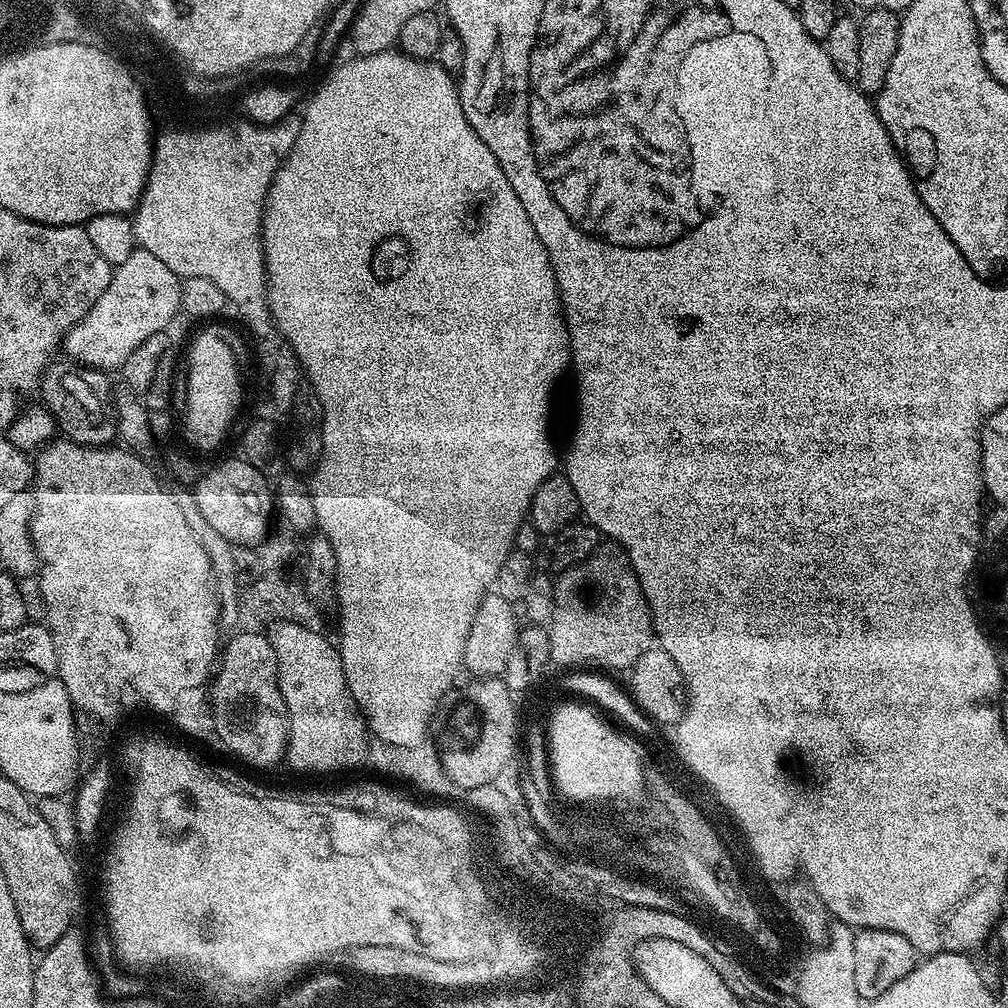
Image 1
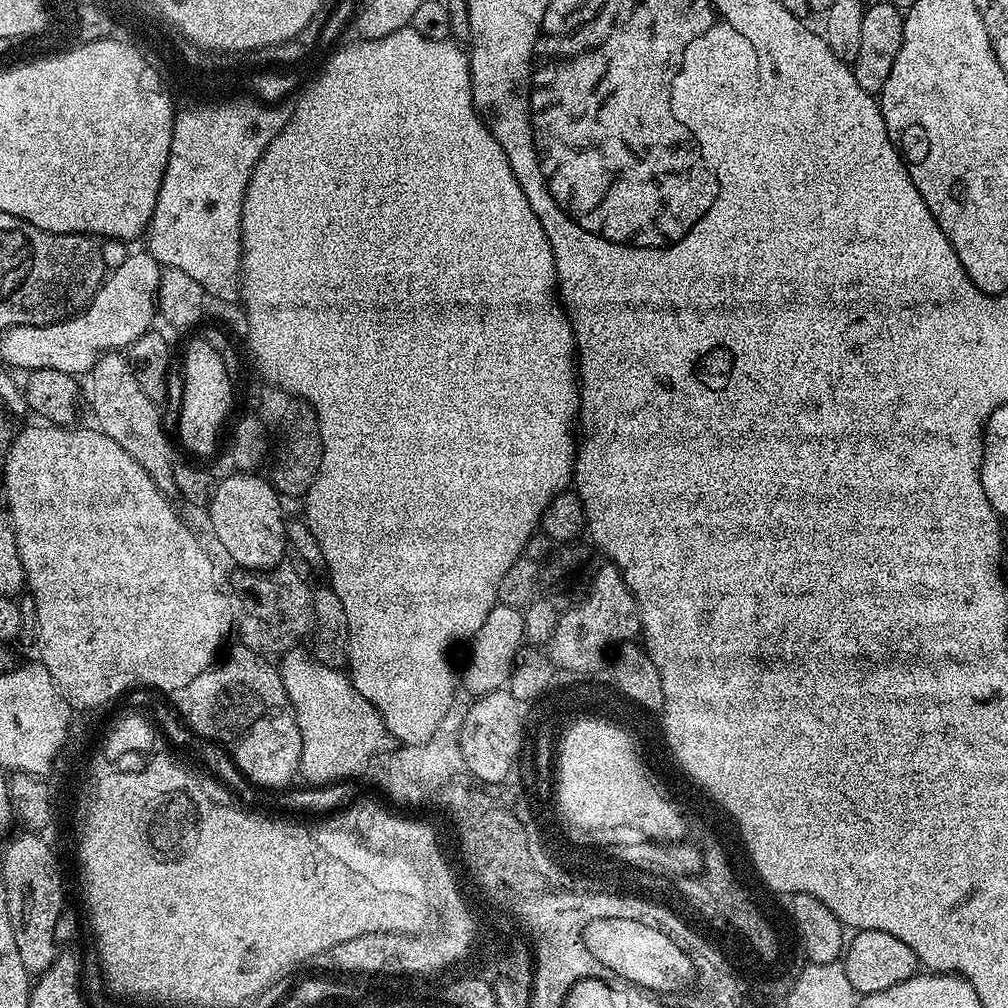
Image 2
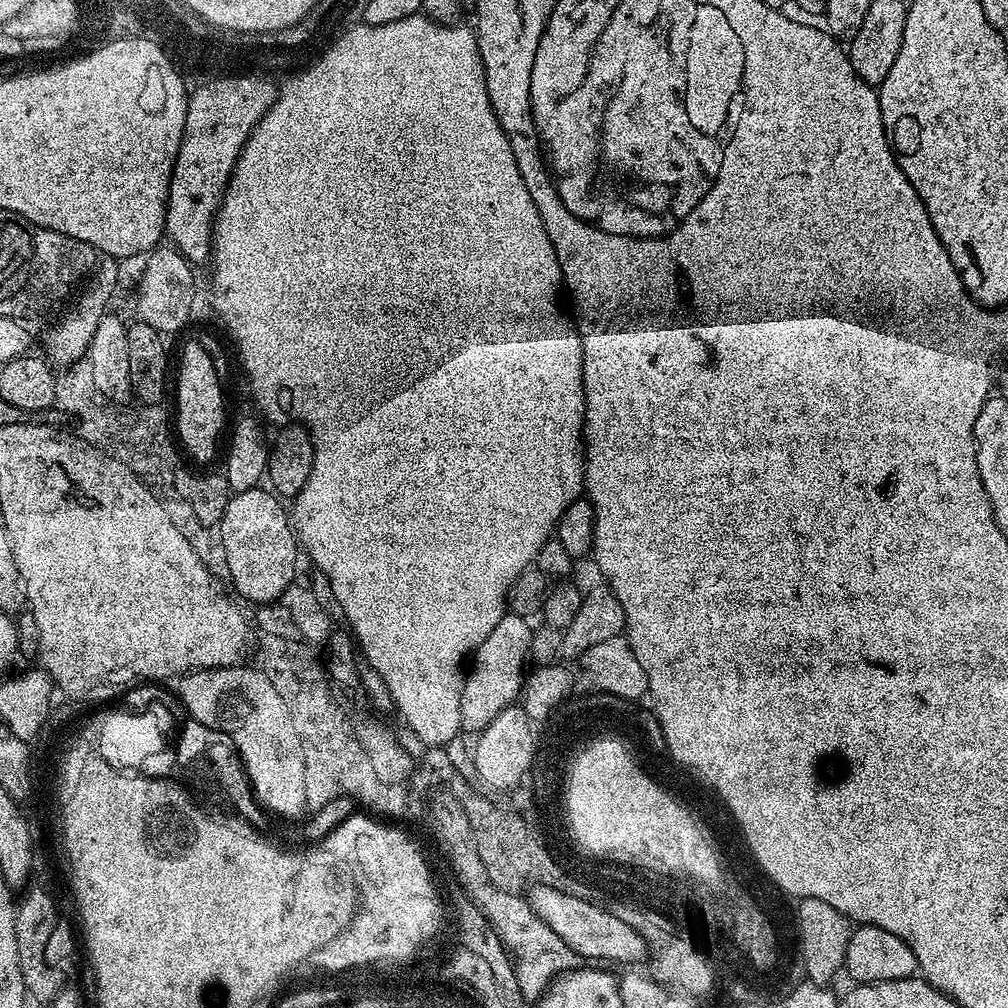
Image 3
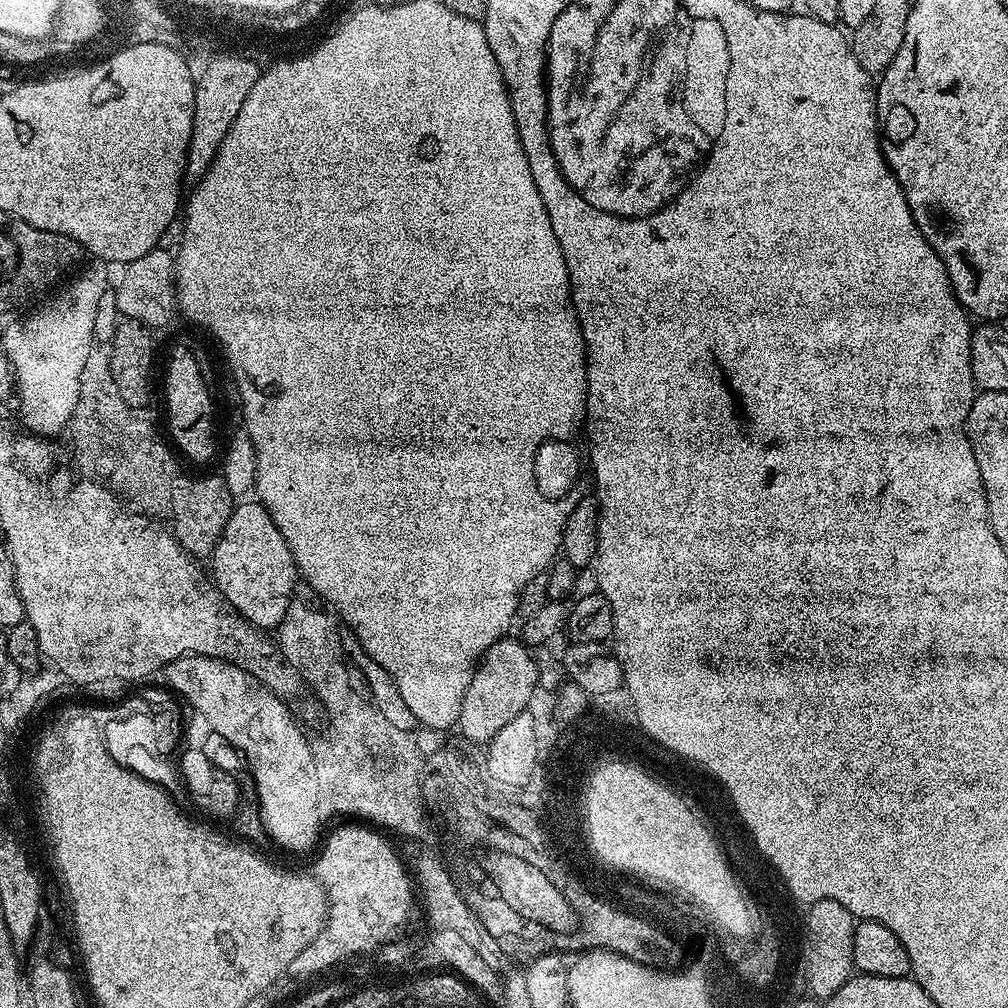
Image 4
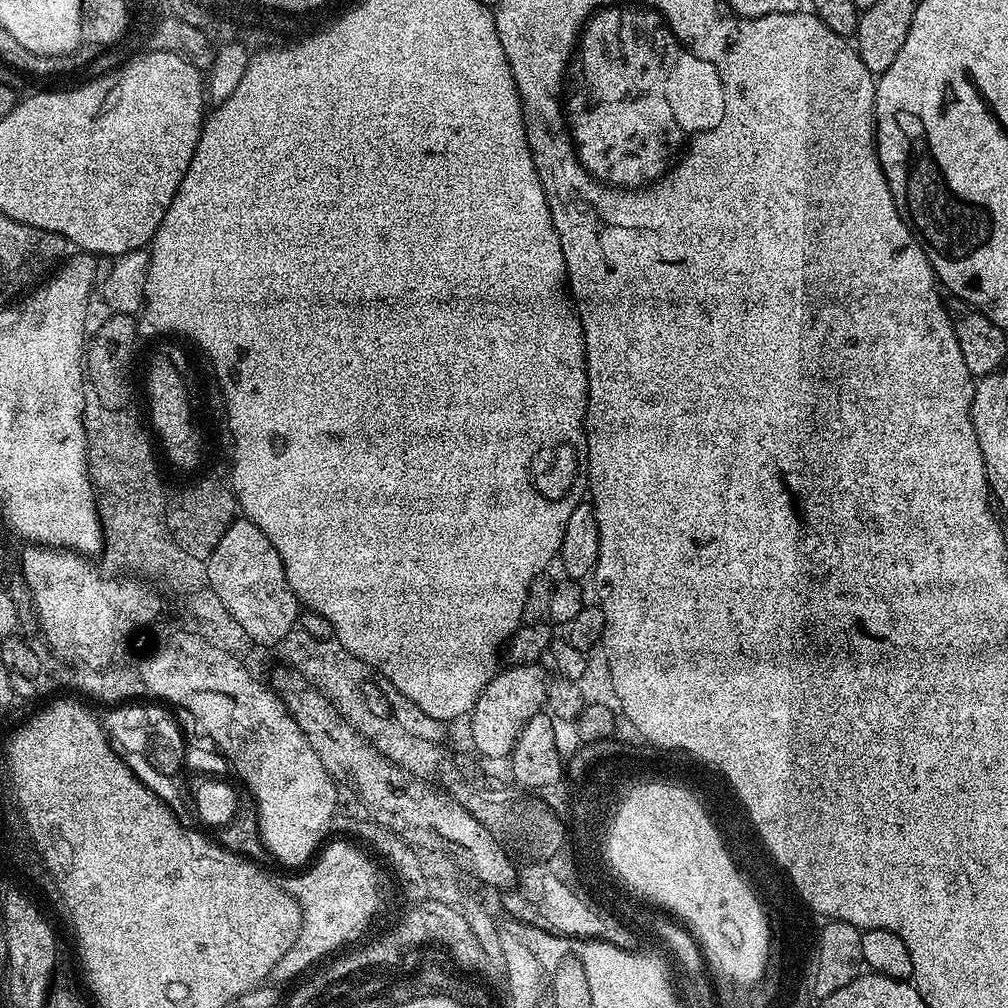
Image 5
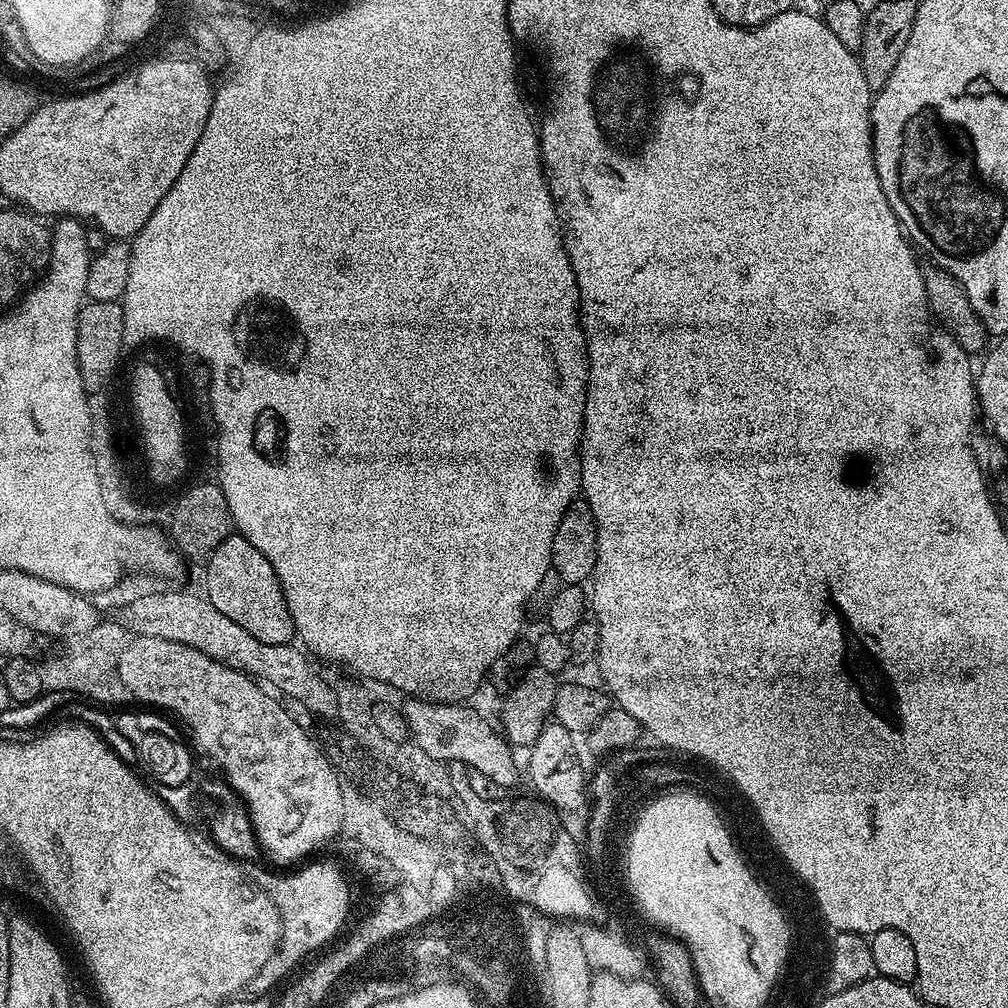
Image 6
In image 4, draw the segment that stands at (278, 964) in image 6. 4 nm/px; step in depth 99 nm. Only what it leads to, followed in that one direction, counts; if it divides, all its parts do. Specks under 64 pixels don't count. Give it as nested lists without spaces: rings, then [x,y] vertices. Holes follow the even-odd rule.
[[[346,822],[342,826],[345,830],[354,830],[354,834],[350,832],[346,836],[344,832],[340,836],[338,826],[333,827],[312,869],[334,906],[334,920],[316,944],[296,958],[292,964],[294,972],[318,970],[340,956],[378,944],[396,930],[408,908],[408,882],[394,858],[392,842],[383,833],[364,824]]]

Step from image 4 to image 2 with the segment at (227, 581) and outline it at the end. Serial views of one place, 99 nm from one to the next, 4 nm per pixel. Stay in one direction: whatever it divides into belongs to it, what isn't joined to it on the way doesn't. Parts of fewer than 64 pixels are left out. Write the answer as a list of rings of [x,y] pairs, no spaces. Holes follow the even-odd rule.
[[[237,470],[232,474],[233,476],[226,477],[221,484],[217,483],[213,487],[207,507],[213,513],[221,540],[224,540],[228,551],[238,560],[252,563],[276,560],[283,544],[283,528],[276,497],[260,480],[248,479],[248,475]]]

